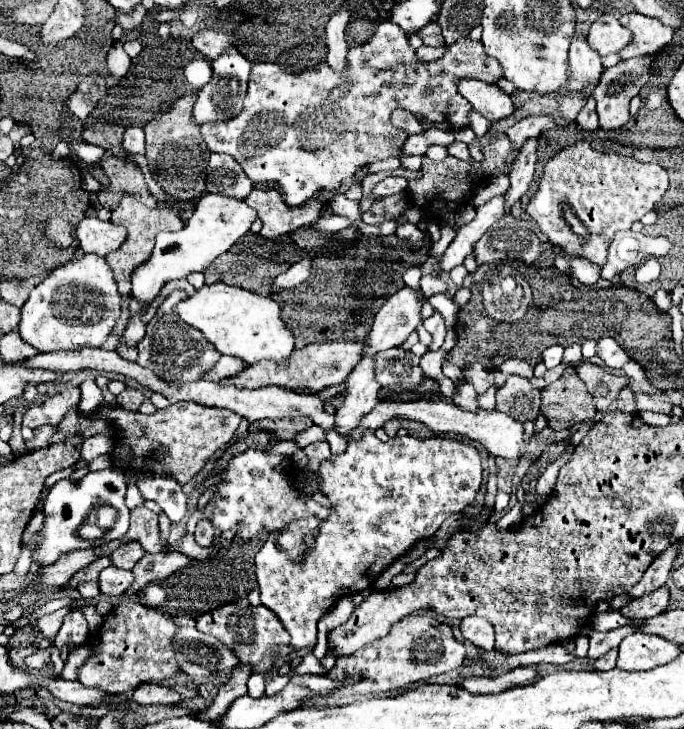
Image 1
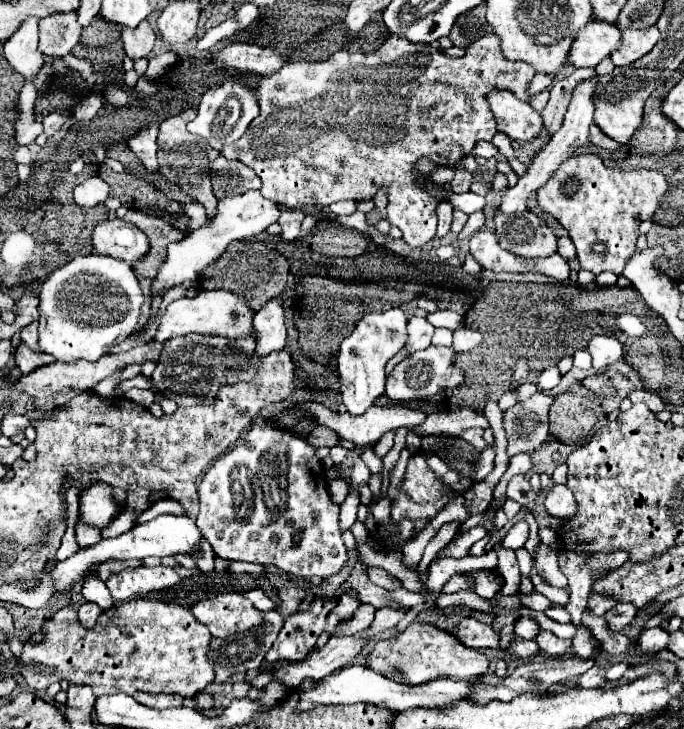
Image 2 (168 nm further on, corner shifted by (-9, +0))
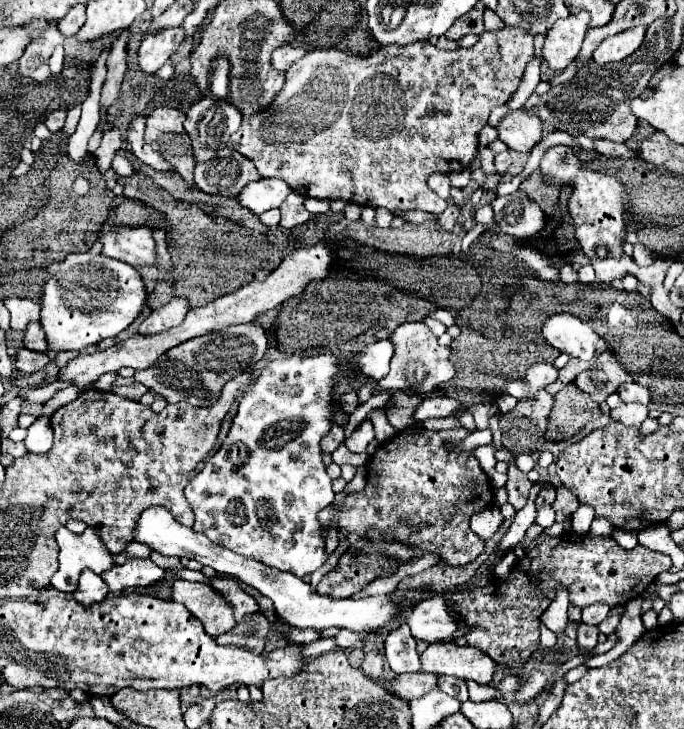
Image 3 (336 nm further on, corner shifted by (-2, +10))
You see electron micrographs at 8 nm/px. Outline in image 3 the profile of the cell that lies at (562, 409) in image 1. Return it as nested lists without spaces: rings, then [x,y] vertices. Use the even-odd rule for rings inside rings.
[[[571,382],[555,394],[555,404],[549,414],[545,438],[569,440],[575,432],[579,432],[599,416],[601,416],[599,404],[595,404],[579,386]]]

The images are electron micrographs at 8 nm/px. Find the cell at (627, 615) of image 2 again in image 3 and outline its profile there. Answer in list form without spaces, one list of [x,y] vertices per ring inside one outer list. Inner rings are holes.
[[[593,604],[593,606],[587,606],[585,610],[583,610],[583,622],[585,624],[591,624],[591,626],[595,626],[595,624],[599,624],[599,622],[603,622],[609,614],[611,614],[611,610],[613,610],[615,606],[609,606],[609,604]]]

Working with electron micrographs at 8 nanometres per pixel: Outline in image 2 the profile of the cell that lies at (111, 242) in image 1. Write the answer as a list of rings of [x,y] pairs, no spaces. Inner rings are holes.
[[[120,218],[100,222],[92,232],[92,244],[98,254],[124,260],[132,268],[136,268],[150,250],[146,234]]]

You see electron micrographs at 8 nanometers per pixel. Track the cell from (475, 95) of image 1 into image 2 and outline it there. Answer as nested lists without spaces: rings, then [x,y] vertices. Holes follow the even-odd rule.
[[[492,90],[492,94],[488,94],[488,102],[496,116],[498,132],[506,134],[518,146],[526,146],[540,136],[544,128],[542,116],[528,102],[518,100],[506,90]]]

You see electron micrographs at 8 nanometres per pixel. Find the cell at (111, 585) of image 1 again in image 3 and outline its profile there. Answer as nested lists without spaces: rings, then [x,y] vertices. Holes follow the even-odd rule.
[[[129,558],[121,566],[113,566],[103,572],[101,578],[107,582],[109,592],[123,592],[127,588],[143,588],[161,580],[165,572],[153,564],[149,558]]]

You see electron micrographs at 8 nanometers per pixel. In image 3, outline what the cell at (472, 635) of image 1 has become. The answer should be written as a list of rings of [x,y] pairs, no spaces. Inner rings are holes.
[[[435,596],[417,604],[413,614],[407,616],[405,622],[409,624],[413,638],[425,642],[451,638],[461,628],[457,614],[449,608],[443,596]]]

